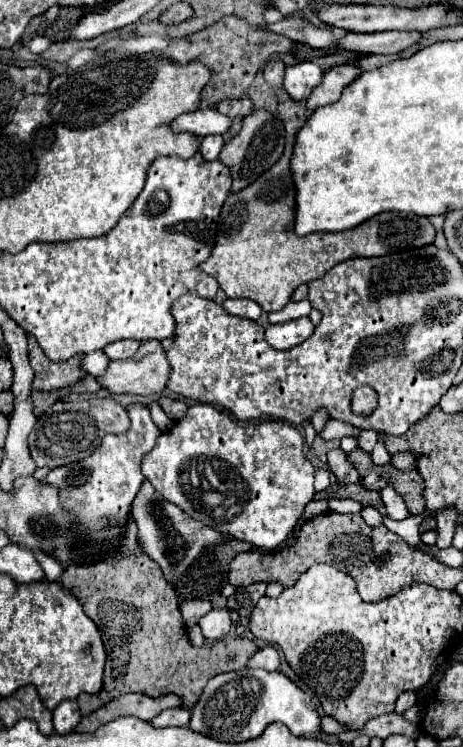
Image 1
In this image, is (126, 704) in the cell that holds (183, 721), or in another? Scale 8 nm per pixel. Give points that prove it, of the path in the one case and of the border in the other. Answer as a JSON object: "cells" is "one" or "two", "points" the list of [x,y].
{"cells":"two","points":[[150,722],[157,715],[159,715],[159,713],[165,711],[165,709],[180,706]]}

